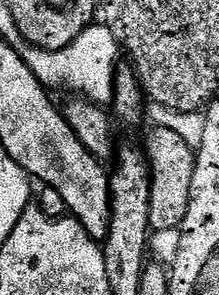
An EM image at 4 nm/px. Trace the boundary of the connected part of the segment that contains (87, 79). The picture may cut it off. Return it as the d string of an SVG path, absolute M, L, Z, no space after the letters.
M93 23L74 39L74 43L57 53L45 53L43 49L33 48L27 58L28 66L35 71L37 77L47 78L47 73L56 73L56 77L68 89L73 89L73 94L83 95L87 100L101 106L108 107L113 104L114 83L116 70L122 57L122 50L114 35L103 23Z

